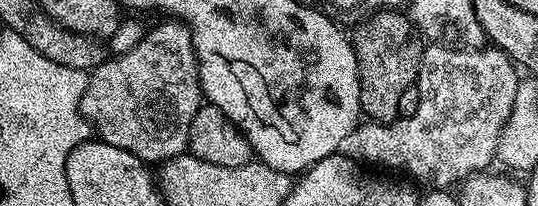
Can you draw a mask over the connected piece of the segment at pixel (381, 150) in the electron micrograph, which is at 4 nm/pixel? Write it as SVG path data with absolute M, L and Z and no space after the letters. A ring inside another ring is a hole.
M429 44L421 51L421 68L425 72L437 70L433 74L433 94L422 97L421 110L416 109L415 116L397 118L389 125L370 120L362 121L349 133L347 140L343 140L340 153L346 154L358 164L386 166L389 172L402 170L405 173L402 175L416 180L422 187L425 185L425 188L449 188L452 182L460 183L469 175L494 165L499 136L511 116L519 81L518 67L513 59L496 48L466 50L448 44Z

